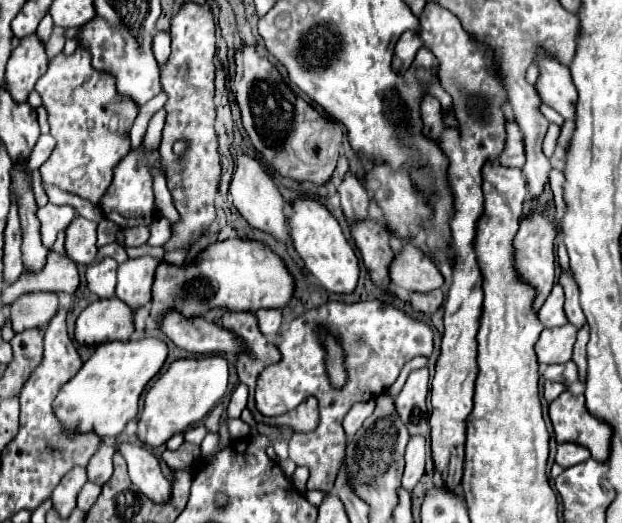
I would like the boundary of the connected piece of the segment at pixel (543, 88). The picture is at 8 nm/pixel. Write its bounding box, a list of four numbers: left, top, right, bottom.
[535,52,577,120]

